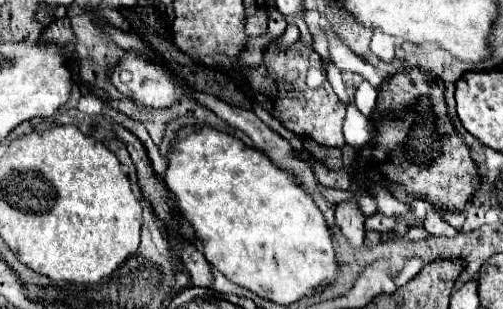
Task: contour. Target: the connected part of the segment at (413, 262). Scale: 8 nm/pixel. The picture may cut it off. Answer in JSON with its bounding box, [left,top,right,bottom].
[394,257,424,287]

